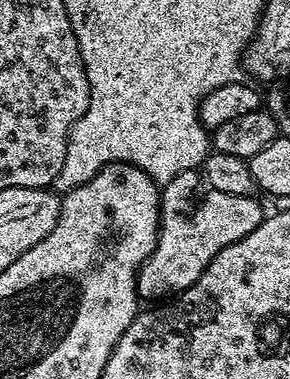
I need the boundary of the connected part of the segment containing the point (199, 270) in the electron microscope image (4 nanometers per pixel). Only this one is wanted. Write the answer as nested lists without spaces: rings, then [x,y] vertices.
[[[201,171],[176,174],[176,178],[172,178],[172,182],[168,182],[160,192],[158,241],[138,271],[139,297],[143,301],[154,302],[188,290],[188,286],[208,270],[208,262],[212,262],[224,246],[240,242],[244,234],[252,234],[252,230],[260,226],[264,211],[256,201],[254,196],[224,194],[224,190],[216,190],[206,183]]]

